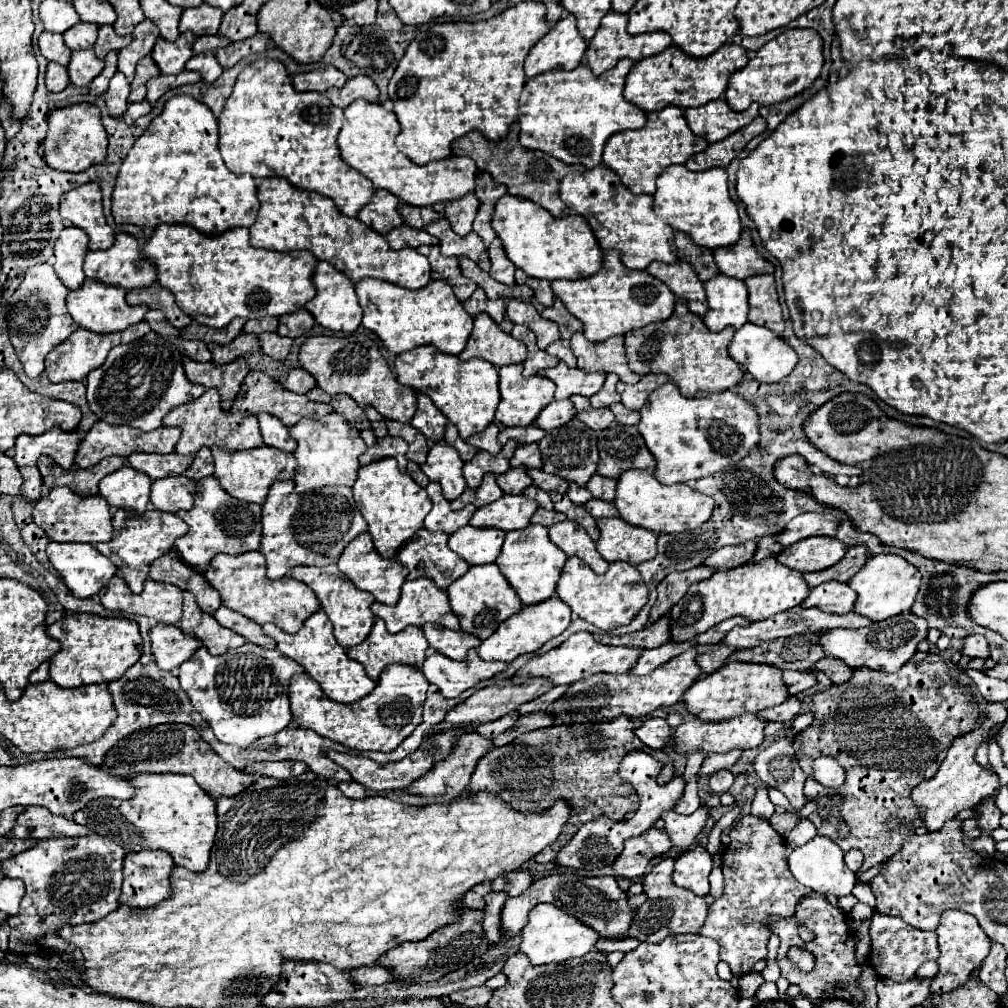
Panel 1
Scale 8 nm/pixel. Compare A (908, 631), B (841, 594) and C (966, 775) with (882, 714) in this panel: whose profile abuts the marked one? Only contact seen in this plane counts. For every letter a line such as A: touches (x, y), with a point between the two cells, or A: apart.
A: touches (881, 670)
B: apart
C: touches (937, 770)

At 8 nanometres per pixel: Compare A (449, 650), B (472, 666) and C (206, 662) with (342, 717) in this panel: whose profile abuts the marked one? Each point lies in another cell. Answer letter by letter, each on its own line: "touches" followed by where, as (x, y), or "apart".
A: apart
B: touches (425, 677)
C: touches (288, 693)

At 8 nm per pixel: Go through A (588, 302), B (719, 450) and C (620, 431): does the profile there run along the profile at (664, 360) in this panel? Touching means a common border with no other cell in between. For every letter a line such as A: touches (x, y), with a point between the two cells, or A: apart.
A: touches (655, 321)
B: touches (697, 397)
C: apart

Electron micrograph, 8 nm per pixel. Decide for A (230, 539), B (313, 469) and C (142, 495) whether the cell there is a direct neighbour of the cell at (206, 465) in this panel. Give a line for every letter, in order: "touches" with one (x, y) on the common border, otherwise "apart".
A: touches (204, 477)
B: apart
C: apart

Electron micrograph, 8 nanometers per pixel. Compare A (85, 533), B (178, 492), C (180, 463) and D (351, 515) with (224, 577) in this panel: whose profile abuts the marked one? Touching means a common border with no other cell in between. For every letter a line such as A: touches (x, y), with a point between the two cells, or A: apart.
A: apart
B: apart
C: apart
D: touches (266, 568)

